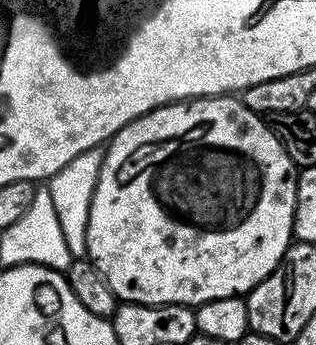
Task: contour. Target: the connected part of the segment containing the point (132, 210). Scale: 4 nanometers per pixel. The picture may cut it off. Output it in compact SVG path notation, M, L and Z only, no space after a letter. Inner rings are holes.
M227 94L197 97L187 101L166 103L155 107L145 115L132 119L111 139L107 140L102 169L98 173L98 185L94 185L94 197L90 201L90 221L86 225L87 258L102 273L117 300L125 303L186 303L199 305L215 299L235 299L247 296L282 261L288 244L293 242L294 197L298 169L290 161L286 149L274 137L267 122L246 106L243 101Z

